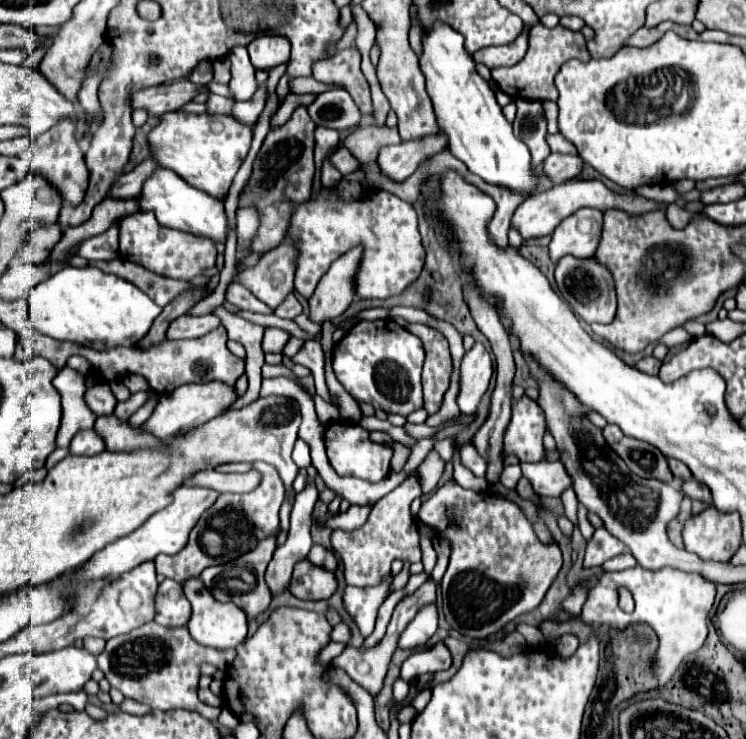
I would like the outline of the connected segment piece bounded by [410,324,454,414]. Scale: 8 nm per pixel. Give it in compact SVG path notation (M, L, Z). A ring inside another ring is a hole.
M410 324L410 332L422 340L424 350L426 350L426 362L424 362L424 372L422 372L424 410L428 414L436 414L450 386L450 374L454 368L448 342L440 332L424 324Z

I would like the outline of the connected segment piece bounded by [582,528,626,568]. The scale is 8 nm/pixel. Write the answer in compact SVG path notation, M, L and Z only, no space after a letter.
M598 528L594 532L594 536L590 538L590 542L588 542L582 568L602 566L606 560L622 554L624 550L626 550L626 546L622 542L618 542L612 534L608 534L606 528Z

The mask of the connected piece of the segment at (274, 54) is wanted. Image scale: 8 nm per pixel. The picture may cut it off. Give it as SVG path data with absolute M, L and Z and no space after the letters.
M260 36L248 44L248 54L256 70L270 70L288 62L290 42L280 36Z

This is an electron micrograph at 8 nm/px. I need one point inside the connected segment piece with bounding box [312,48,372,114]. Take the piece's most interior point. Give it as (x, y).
(343, 68)

